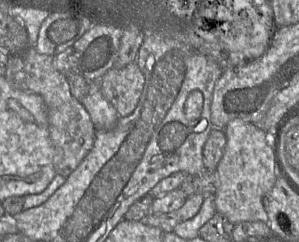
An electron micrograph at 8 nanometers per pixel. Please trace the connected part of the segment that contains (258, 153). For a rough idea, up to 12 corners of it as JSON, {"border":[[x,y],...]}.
{"border":[[234,119],[216,168],[216,212],[268,223],[277,178],[261,125]]}

